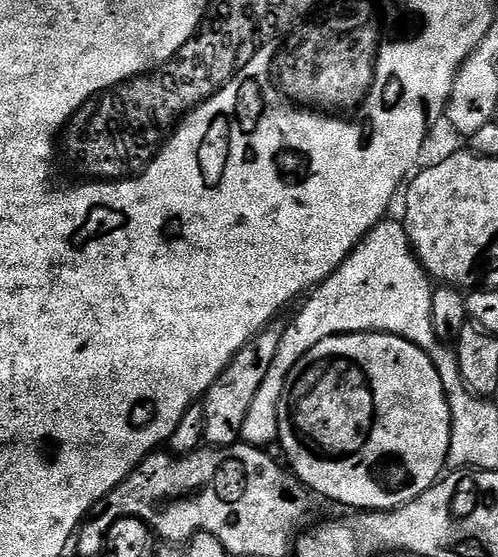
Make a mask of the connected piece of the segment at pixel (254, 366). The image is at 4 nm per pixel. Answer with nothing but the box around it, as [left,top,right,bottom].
[202,325,282,448]

